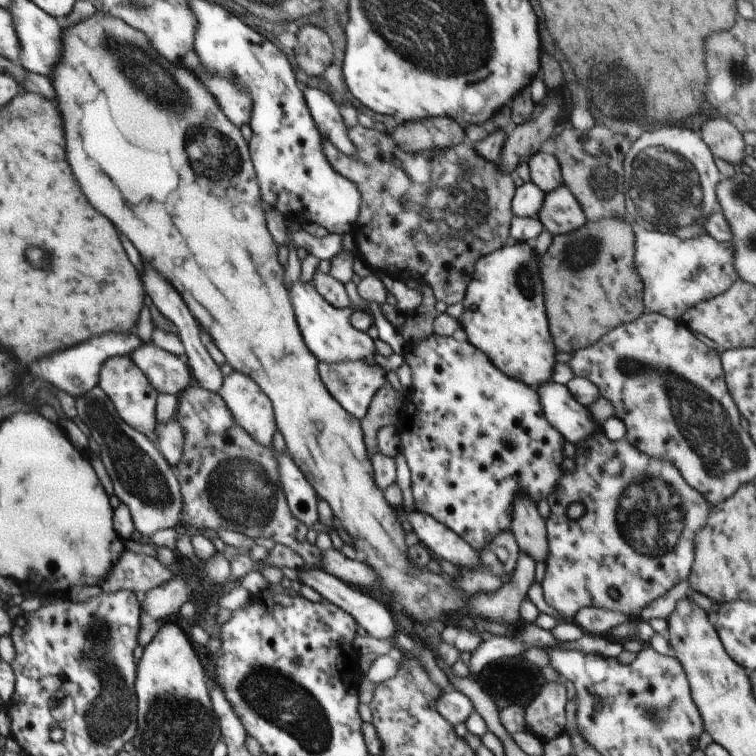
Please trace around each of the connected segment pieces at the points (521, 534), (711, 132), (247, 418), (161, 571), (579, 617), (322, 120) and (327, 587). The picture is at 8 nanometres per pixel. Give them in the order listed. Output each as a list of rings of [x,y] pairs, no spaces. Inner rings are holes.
[[[518,495],[513,502],[511,532],[521,552],[531,556],[536,563],[546,564],[549,555],[547,529],[537,504],[528,497]]]
[[[716,118],[701,127],[702,140],[710,147],[716,158],[722,158],[730,164],[743,167],[744,139],[742,132],[727,118]]]
[[[240,371],[223,377],[218,394],[228,405],[234,420],[258,443],[272,448],[276,432],[272,404],[254,380]]]
[[[127,549],[100,588],[104,593],[132,591],[142,596],[175,576],[168,566],[161,564],[156,558]]]
[[[584,607],[577,612],[574,620],[576,624],[590,635],[610,636],[613,628],[628,622],[625,614],[599,609],[598,607]]]
[[[308,87],[303,94],[323,138],[328,139],[346,156],[356,157],[357,148],[348,136],[349,128],[343,121],[338,103],[332,101],[330,94],[318,88]]]
[[[304,568],[298,571],[301,572],[300,580],[302,580],[302,584],[307,584],[310,588],[316,590],[316,592],[319,592],[324,599],[329,600],[342,610],[348,612],[352,618],[355,618],[358,626],[362,626],[370,636],[389,641],[395,640],[397,630],[394,625],[394,618],[392,618],[392,610],[388,612],[388,608],[391,607],[386,605],[386,603],[378,602],[378,599],[369,594],[367,590],[350,586],[322,569]]]

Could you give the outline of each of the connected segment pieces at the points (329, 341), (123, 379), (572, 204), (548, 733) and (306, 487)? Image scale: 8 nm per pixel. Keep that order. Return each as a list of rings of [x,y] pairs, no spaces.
[[[297,281],[290,290],[292,296],[292,306],[296,312],[296,320],[300,326],[300,332],[310,348],[310,352],[323,363],[345,363],[362,361],[369,365],[377,364],[374,361],[374,339],[366,332],[356,330],[350,322],[350,315],[353,309],[346,307],[345,309],[337,309],[329,302],[326,302],[320,293],[315,289],[312,282],[302,283]]]
[[[116,355],[104,361],[99,372],[98,386],[114,403],[122,420],[145,434],[151,441],[155,438],[157,396],[159,392],[150,384],[148,377],[130,357]]]
[[[566,185],[545,193],[538,220],[552,235],[570,234],[588,221],[580,203]]]
[[[548,681],[525,709],[527,730],[542,741],[552,741],[566,732],[566,685]]]
[[[278,454],[279,479],[283,491],[294,515],[300,522],[303,522],[308,528],[319,520],[320,514],[316,510],[318,498],[314,488],[306,482],[304,474],[298,470],[298,466],[292,462],[292,458]]]

